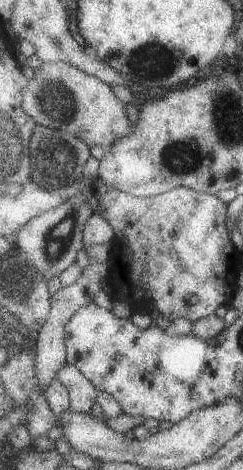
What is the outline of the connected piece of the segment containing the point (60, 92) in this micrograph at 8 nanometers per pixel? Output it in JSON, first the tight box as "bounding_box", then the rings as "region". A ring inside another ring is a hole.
{"bounding_box":[24,63,132,146],"region":[[[44,63],[25,89],[24,109],[39,125],[63,129],[82,138],[90,146],[108,146],[132,131],[127,104],[111,90],[111,85],[69,63]]]}

